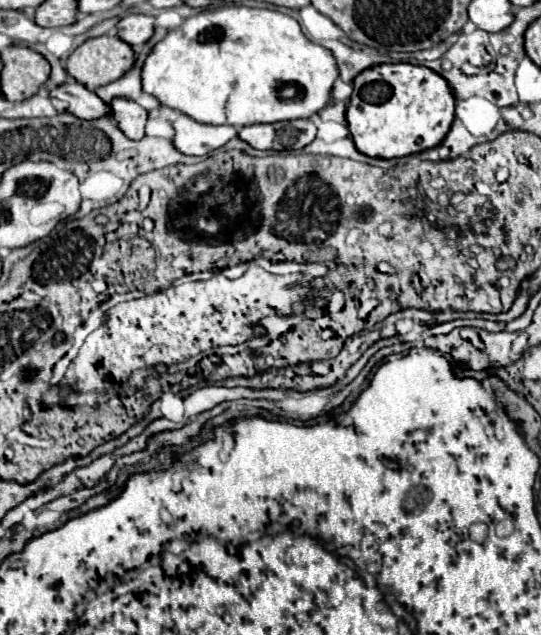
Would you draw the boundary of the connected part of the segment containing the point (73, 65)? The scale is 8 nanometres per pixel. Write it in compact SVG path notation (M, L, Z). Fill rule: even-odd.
M100 35L76 47L68 61L66 73L88 89L108 85L122 77L134 63L130 45L114 35Z

